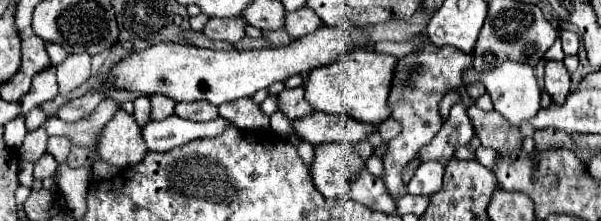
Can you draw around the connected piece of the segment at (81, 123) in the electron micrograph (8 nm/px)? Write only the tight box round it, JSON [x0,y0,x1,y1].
[43,98,119,148]

